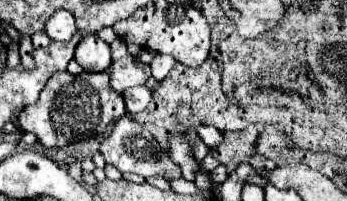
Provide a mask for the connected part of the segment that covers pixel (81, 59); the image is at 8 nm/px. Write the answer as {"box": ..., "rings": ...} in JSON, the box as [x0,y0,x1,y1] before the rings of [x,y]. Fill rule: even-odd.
{"box":[75,33,111,73],"rings":[[[85,33],[75,49],[75,61],[85,71],[95,71],[95,73],[107,71],[111,67],[109,45],[105,41],[101,41],[97,35]]]}

